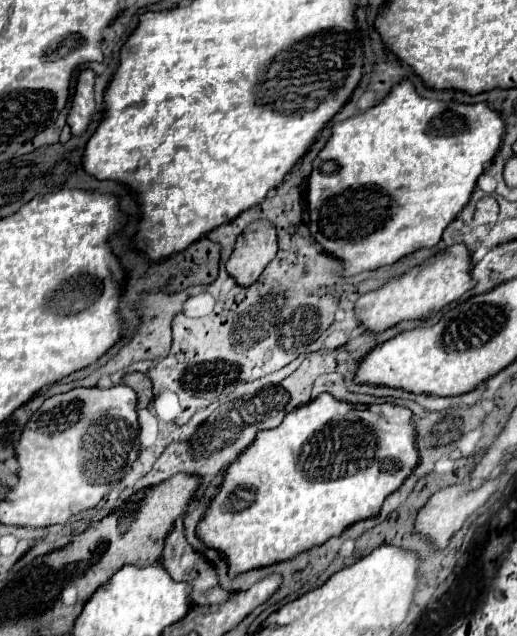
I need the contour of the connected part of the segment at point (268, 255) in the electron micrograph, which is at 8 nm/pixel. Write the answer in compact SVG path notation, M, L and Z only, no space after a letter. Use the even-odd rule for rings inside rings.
M259 219L251 223L237 239L235 251L227 261L227 273L237 281L241 287L251 287L263 269L275 259L277 255L277 233L275 227Z

